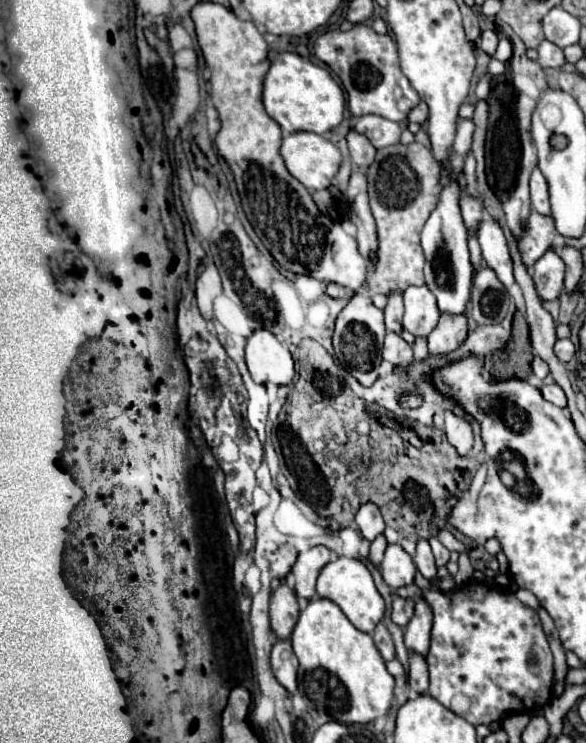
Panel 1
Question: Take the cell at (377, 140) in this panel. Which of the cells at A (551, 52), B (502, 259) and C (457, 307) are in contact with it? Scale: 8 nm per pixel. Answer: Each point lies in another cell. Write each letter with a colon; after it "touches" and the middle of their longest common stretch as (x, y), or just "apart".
A: apart
B: apart
C: apart

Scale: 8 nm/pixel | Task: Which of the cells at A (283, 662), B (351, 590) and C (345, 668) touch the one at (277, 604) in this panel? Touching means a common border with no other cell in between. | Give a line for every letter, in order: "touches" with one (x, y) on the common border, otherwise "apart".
A: touches (281, 639)
B: apart
C: touches (296, 622)

